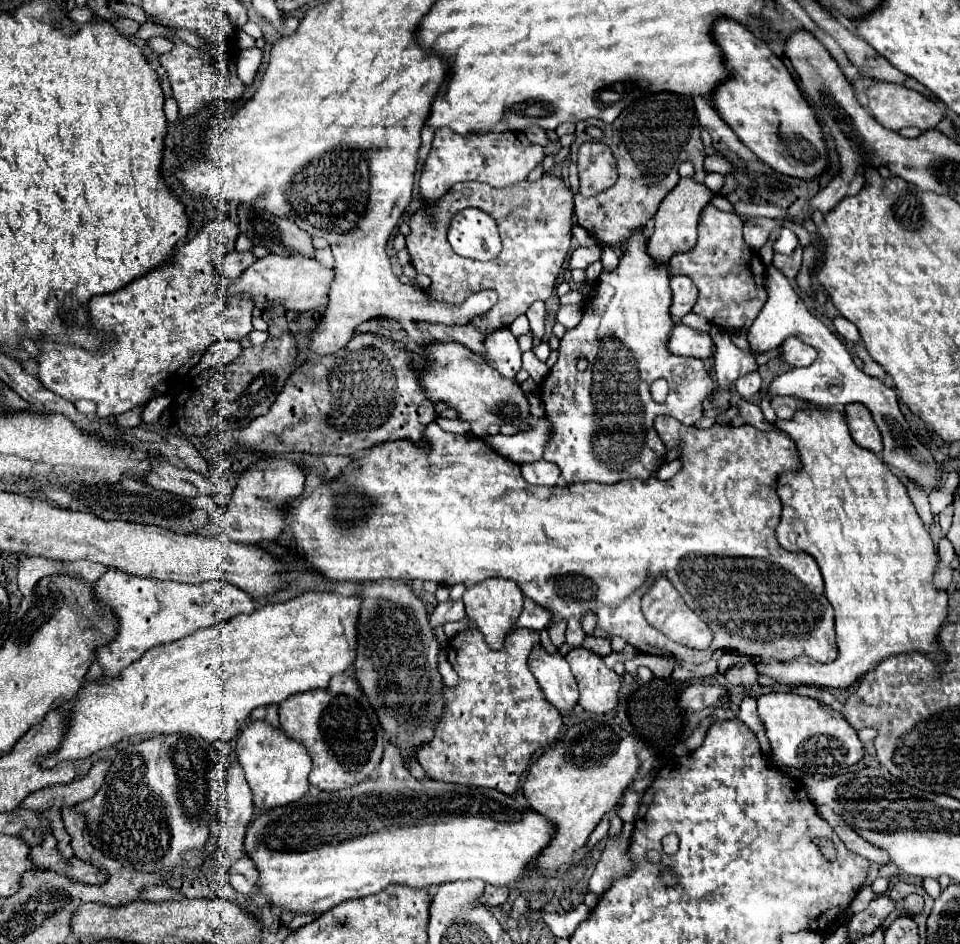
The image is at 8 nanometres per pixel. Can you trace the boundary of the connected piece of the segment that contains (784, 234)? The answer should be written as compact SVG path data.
M779 229L779 237L777 237L777 241L773 243L773 251L775 253L783 253L783 255L791 255L793 253L793 249L797 247L797 237L795 237L795 233L793 231L789 231L789 229Z

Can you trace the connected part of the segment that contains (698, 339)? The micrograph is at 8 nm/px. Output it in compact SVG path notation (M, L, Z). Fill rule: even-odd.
M683 323L675 325L669 341L669 351L673 355L683 357L695 357L695 359L709 359L713 355L713 341L709 333L695 331L691 327L685 327Z

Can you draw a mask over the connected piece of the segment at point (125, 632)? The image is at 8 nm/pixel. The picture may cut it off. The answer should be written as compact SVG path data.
M109 569L105 575L101 575L93 583L93 595L97 603L107 607L117 617L117 635L107 645L97 649L97 663L101 663L107 679L121 677L121 671L141 659L151 647L173 643L193 635L197 629L213 627L233 619L235 615L255 611L253 599L245 591L225 581L185 585L177 581L135 577L121 569Z

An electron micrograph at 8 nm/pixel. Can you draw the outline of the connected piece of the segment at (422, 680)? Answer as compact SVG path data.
M381 581L369 583L359 593L363 597L363 609L359 617L359 647L357 647L357 661L355 661L355 677L365 689L369 701L377 709L379 721L383 729L389 733L389 739L399 745L403 759L407 761L409 751L417 751L423 743L433 739L433 725L441 717L441 709L445 705L443 699L443 681L437 671L437 655L439 645L435 639L433 629L427 625L427 611L423 603L413 595L411 583L405 581Z

